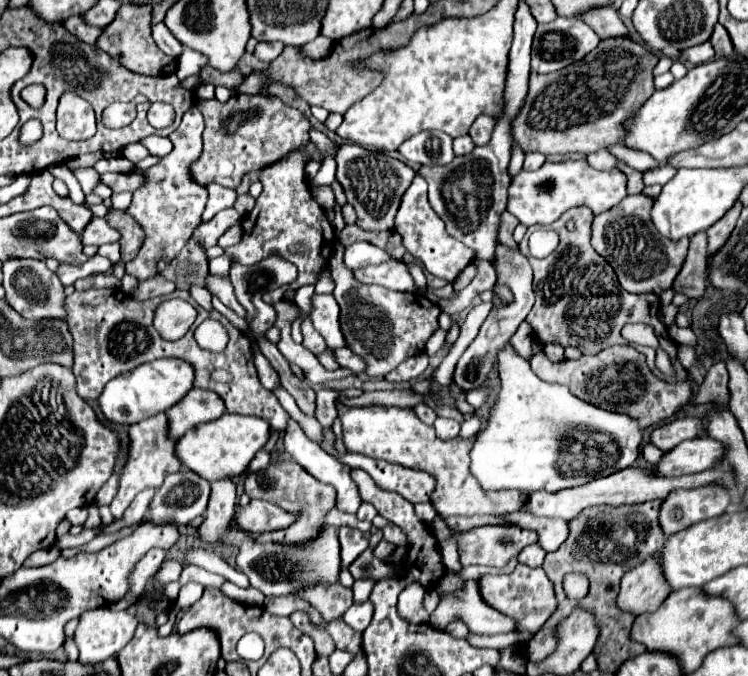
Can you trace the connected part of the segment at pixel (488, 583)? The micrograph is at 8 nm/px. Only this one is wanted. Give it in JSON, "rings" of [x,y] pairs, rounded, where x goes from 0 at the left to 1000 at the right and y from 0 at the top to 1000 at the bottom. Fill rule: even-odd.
{"rings":[[[691,834],[691,840],[678,852],[651,849],[643,852],[638,864],[643,885],[648,885],[656,899],[686,914],[691,920],[691,935],[707,935],[710,941],[715,941],[726,929],[726,923],[737,914],[739,902],[745,902],[747,893],[742,885],[739,861],[731,855],[726,840],[707,840],[702,834]]]}

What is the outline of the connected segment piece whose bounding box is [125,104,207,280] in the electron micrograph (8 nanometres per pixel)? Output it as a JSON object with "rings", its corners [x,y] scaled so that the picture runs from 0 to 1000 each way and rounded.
{"rings":[[[258,154],[242,175],[239,189],[229,198],[231,222],[229,228],[218,231],[213,243],[202,246],[199,251],[178,249],[175,254],[191,257],[194,269],[186,281],[178,284],[178,299],[170,308],[170,317],[180,322],[180,328],[191,337],[194,355],[186,370],[186,376],[167,391],[167,402],[183,411],[183,414],[199,414],[242,373],[242,367],[253,358],[258,340],[269,328],[269,317],[277,302],[277,278],[261,272],[253,257],[253,246],[266,234],[269,228],[269,195],[271,195],[271,172],[266,160]]]}

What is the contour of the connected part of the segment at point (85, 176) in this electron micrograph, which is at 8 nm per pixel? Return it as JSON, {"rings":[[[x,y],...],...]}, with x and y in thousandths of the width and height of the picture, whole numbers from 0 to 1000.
{"rings":[[[106,249],[100,254],[100,260],[103,260],[103,266],[106,266],[106,272],[108,272],[111,284],[114,284],[114,290],[122,287],[124,278],[127,278],[127,272],[132,269],[132,257],[127,251],[122,251],[122,249]]]}

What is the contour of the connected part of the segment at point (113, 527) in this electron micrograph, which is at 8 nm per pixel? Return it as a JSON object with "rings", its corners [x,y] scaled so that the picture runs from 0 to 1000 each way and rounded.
{"rings":[[[191,725],[191,728],[186,728],[180,734],[180,740],[175,743],[175,749],[167,754],[164,766],[162,769],[151,769],[146,778],[138,778],[132,784],[132,790],[151,790],[151,787],[159,787],[159,784],[164,784],[170,778],[178,778],[178,775],[186,775],[189,769],[194,769],[197,749],[199,749],[205,731],[207,731],[207,725]]]}

